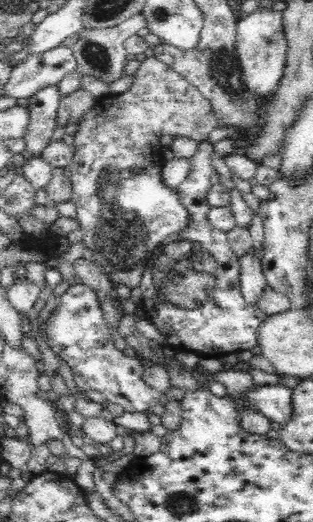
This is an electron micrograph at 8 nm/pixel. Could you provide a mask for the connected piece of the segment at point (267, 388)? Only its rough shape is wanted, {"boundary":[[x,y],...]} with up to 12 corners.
{"boundary":[[255,385],[231,397],[238,411],[260,412],[277,427],[294,415],[293,389]]}

